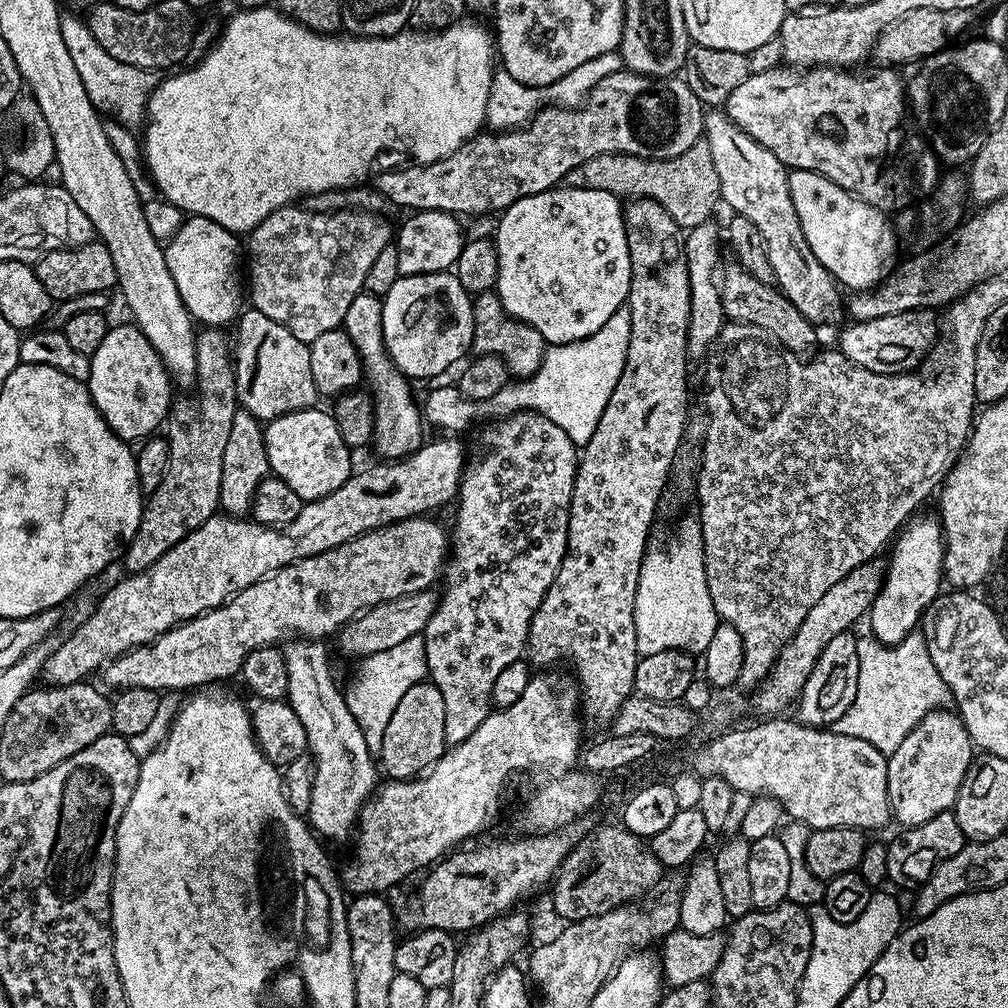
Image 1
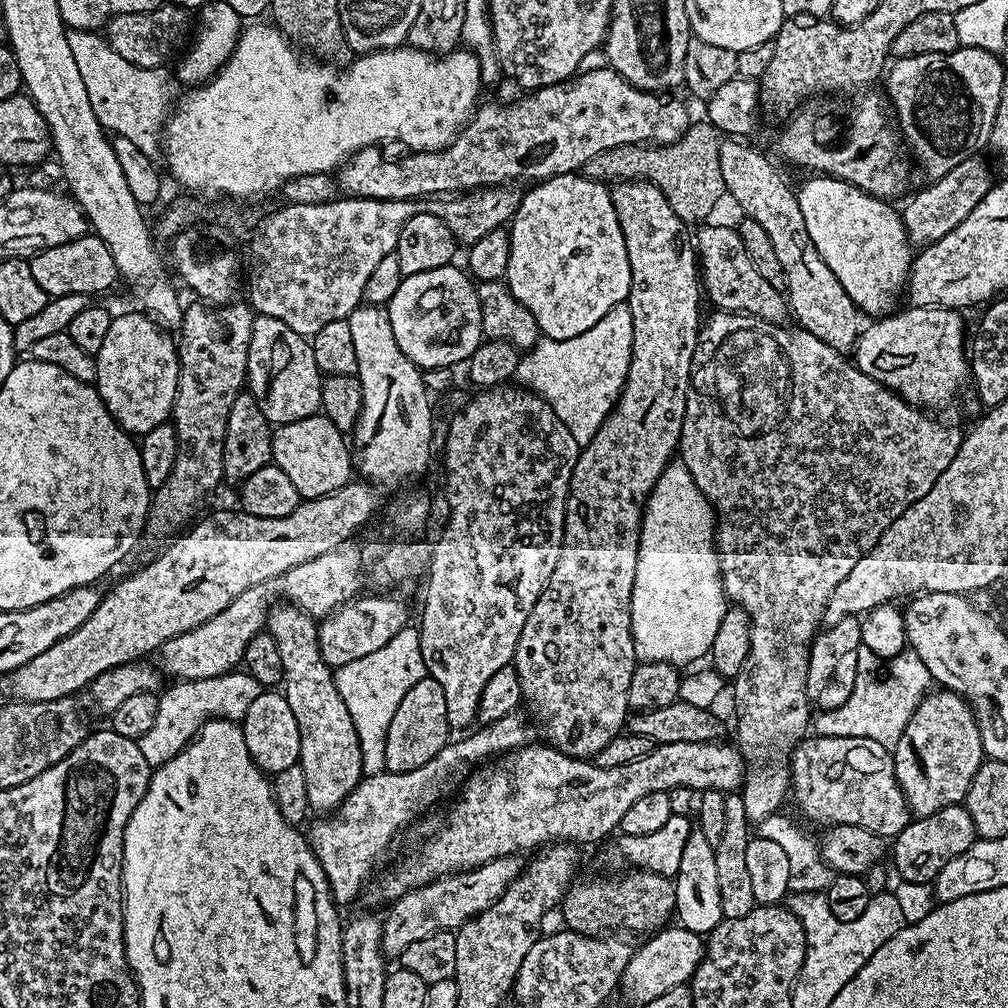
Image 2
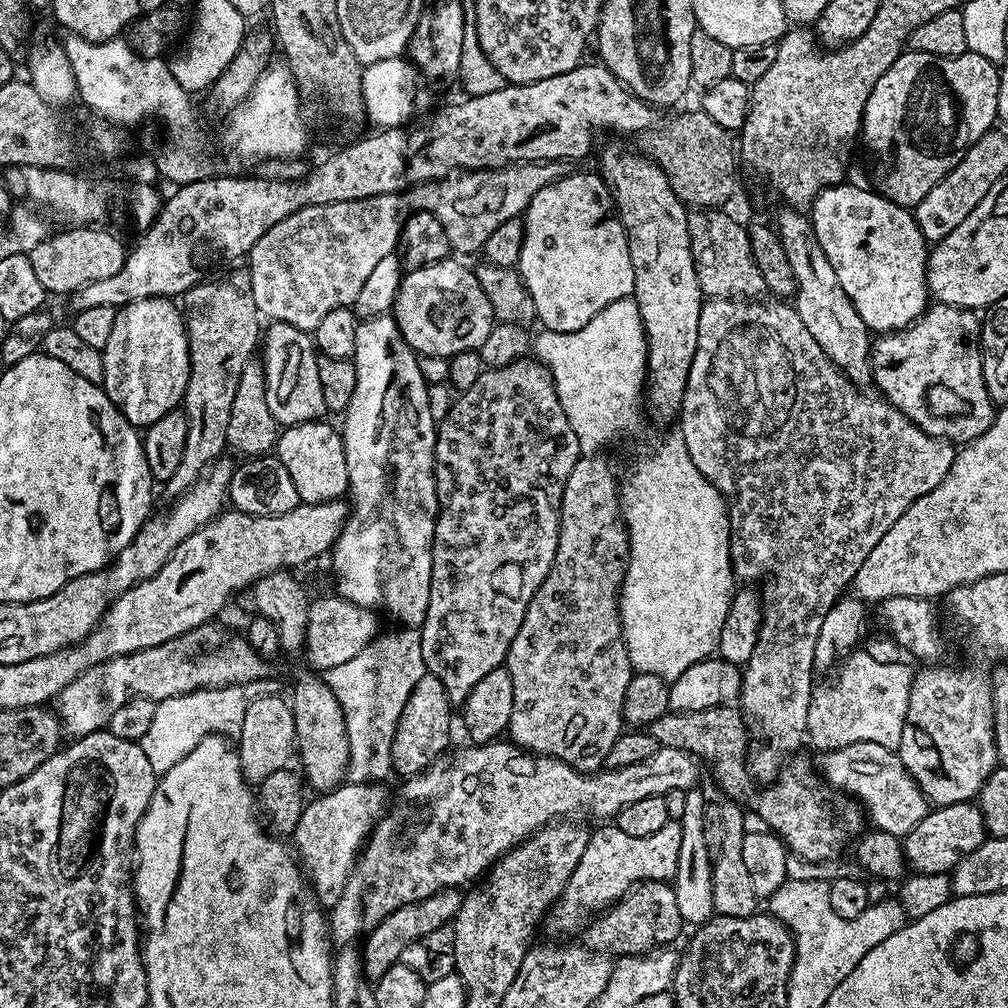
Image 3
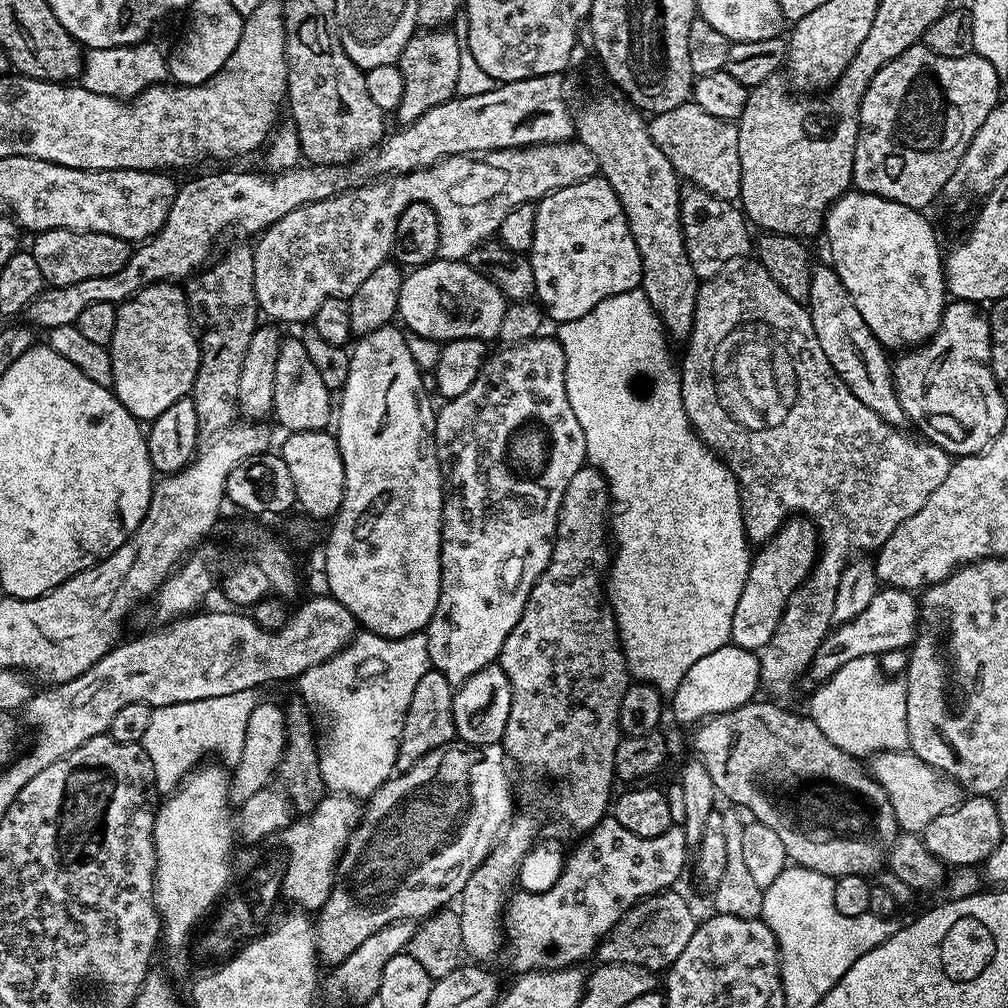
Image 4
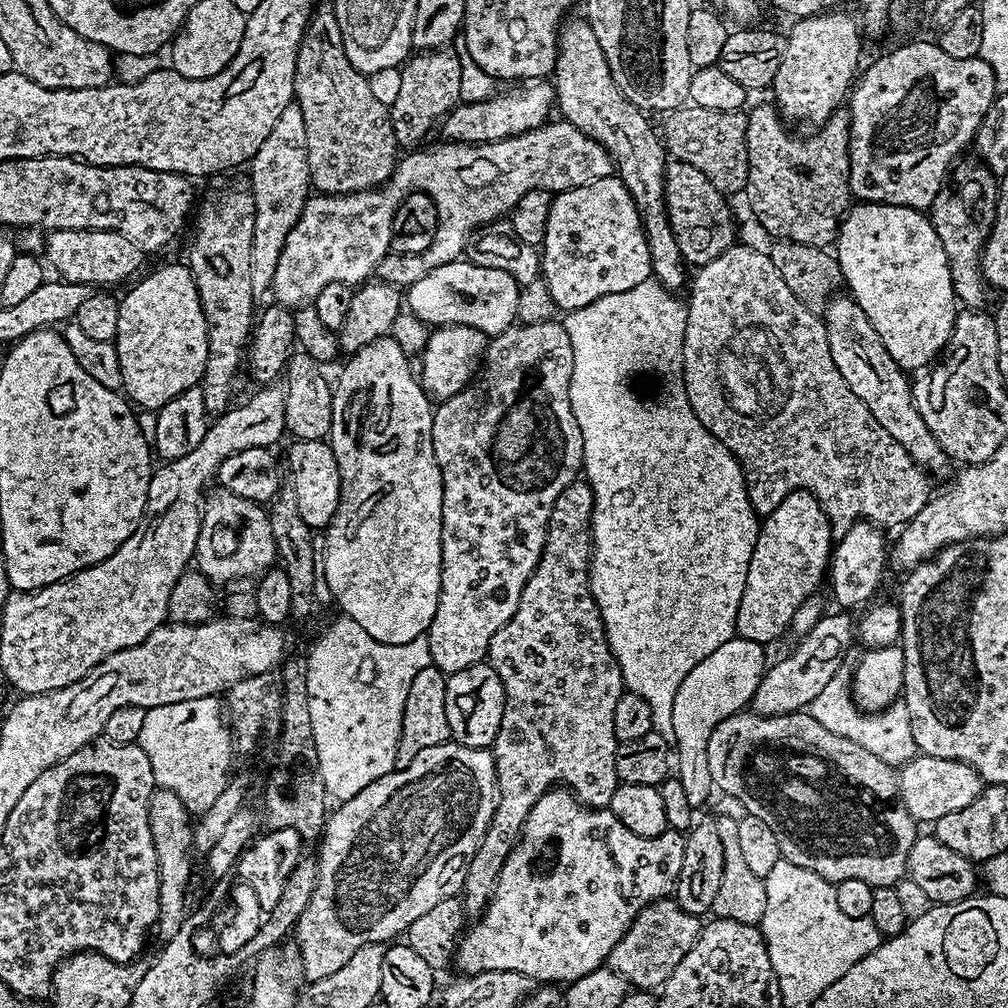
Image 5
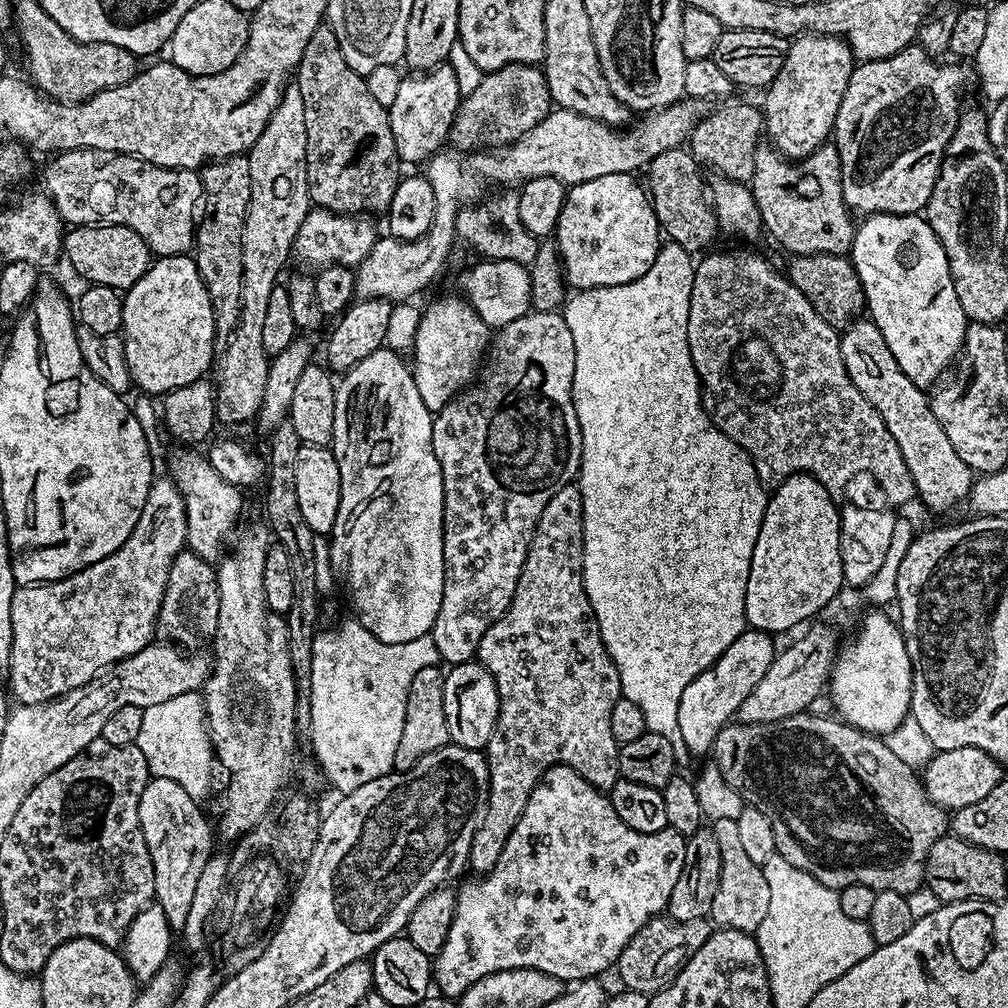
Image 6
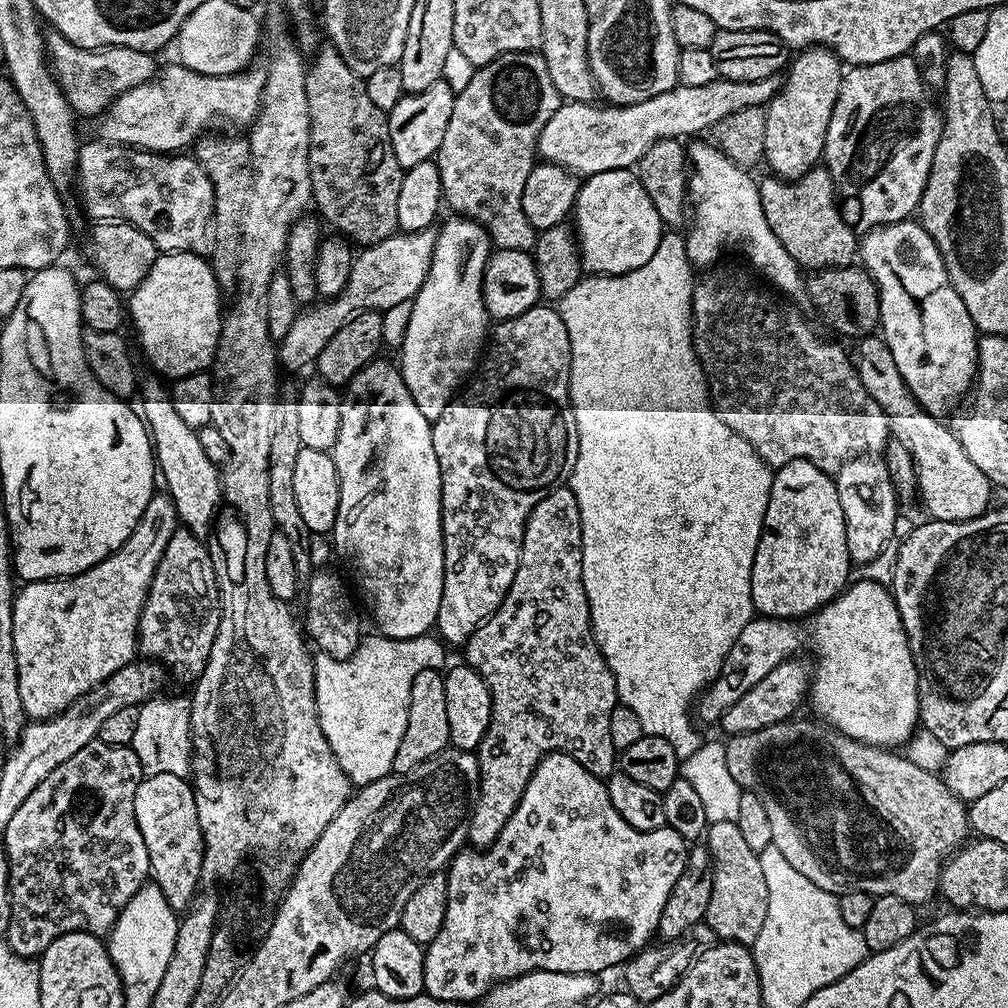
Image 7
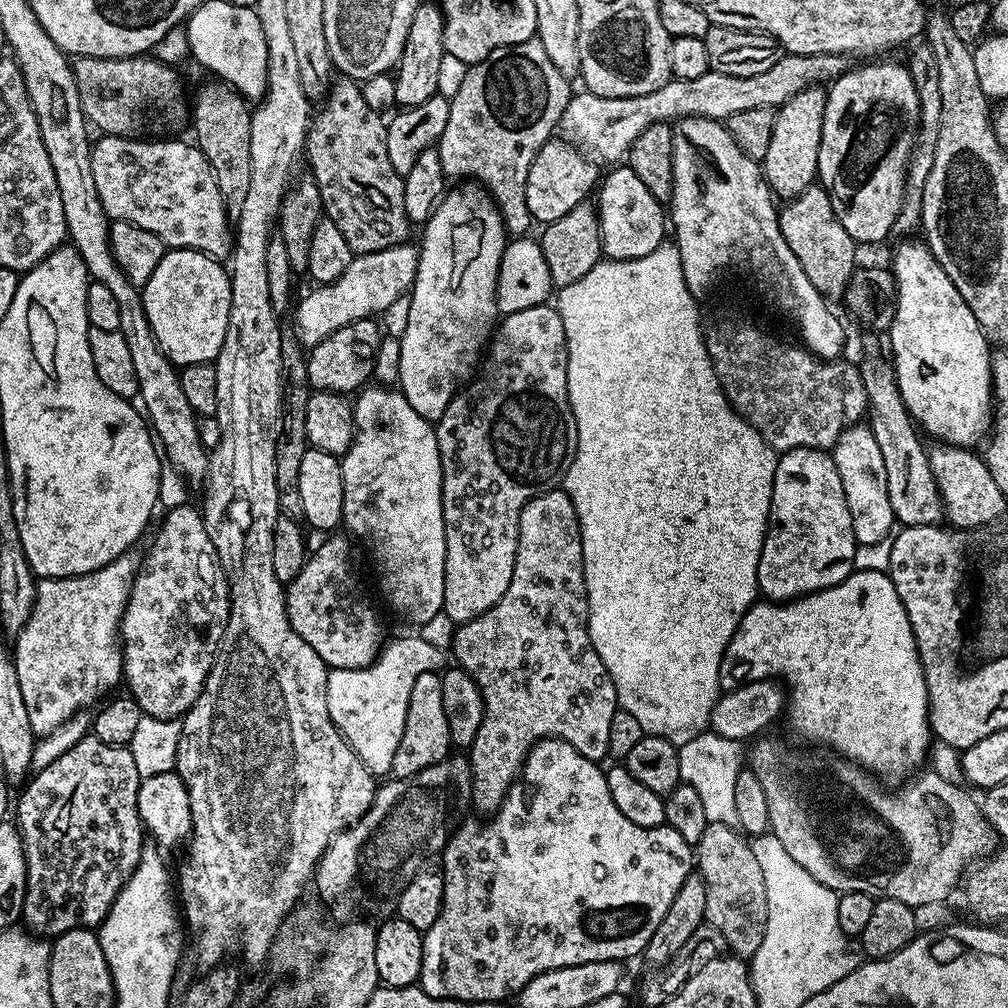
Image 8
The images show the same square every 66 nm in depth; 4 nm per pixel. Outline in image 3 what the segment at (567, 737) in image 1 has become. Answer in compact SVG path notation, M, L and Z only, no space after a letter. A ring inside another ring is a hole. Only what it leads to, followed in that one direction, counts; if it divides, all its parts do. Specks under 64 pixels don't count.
M345 782L334 790L319 793L312 798L316 800L309 799L305 803L302 818L298 818L298 826L290 833L295 855L320 901L320 907L325 910L331 910L338 898L342 898L342 890L365 840L386 811L390 795L384 786L380 782Z

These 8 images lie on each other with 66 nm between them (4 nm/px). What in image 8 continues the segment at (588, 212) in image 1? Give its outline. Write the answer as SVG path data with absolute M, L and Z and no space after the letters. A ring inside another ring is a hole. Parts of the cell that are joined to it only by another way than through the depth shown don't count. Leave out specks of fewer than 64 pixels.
M616 166L608 177L603 177L598 188L598 219L600 221L600 246L603 255L609 260L633 260L650 254L659 244L665 243L666 212L661 201L646 190L646 186L638 174L627 166ZM621 167L621 168L620 168ZM613 171L613 172L612 172ZM604 184L604 185L603 185Z

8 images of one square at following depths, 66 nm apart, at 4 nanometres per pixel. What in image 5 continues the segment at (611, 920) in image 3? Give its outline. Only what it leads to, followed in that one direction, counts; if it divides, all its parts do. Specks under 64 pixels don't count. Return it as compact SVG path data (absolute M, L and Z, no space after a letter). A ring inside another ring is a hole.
M665 898L647 904L634 918L620 944L609 954L607 963L612 971L624 977L636 990L660 990L674 974L678 962L694 946L702 927L701 917L691 916L675 899Z

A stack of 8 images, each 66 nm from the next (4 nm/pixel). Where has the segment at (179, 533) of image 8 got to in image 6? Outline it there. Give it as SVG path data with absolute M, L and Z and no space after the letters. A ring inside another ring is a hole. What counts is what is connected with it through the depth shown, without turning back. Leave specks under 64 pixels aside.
M180 552L174 558L168 575L168 585L162 598L162 606L156 615L155 635L161 641L171 642L184 650L196 650L199 644L213 639L218 626L220 587L216 585L216 568L198 554Z

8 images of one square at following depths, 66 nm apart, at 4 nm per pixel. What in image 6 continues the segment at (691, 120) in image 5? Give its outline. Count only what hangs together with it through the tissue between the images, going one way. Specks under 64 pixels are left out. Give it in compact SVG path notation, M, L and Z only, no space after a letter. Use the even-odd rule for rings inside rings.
M727 104L713 107L716 109L709 116L697 119L690 137L690 151L701 165L717 168L721 177L748 182L754 174L754 154L762 147L764 113L757 105L755 108L752 104Z

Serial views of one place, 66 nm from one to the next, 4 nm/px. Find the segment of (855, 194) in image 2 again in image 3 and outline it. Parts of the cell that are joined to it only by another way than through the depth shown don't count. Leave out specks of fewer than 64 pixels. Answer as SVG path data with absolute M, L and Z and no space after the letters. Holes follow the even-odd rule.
M851 182L825 188L810 205L810 219L812 233L862 322L873 333L887 334L907 328L930 307L930 244L909 209L868 188L855 188Z

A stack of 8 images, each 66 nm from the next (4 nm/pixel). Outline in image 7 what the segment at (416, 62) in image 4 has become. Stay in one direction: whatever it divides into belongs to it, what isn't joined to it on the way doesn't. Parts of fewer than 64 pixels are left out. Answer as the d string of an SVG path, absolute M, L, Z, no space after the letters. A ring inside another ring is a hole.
M440 79L426 90L401 95L400 101L386 113L390 146L394 146L394 158L398 158L400 168L411 170L435 157L442 146L442 137L446 135L455 101L456 93L452 92L445 80Z

